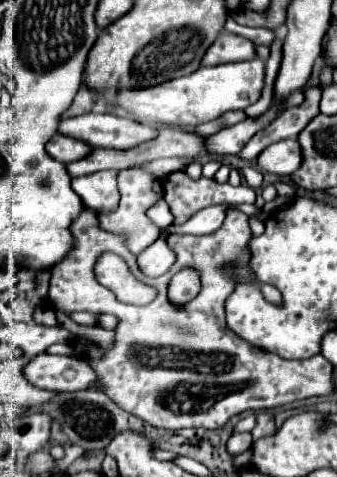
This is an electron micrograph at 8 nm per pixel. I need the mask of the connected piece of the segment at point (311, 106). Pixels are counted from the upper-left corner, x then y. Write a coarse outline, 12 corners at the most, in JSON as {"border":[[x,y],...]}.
{"border":[[320,87],[304,91],[298,107],[284,109],[258,131],[242,159],[256,159],[268,145],[294,139],[320,113]]}

